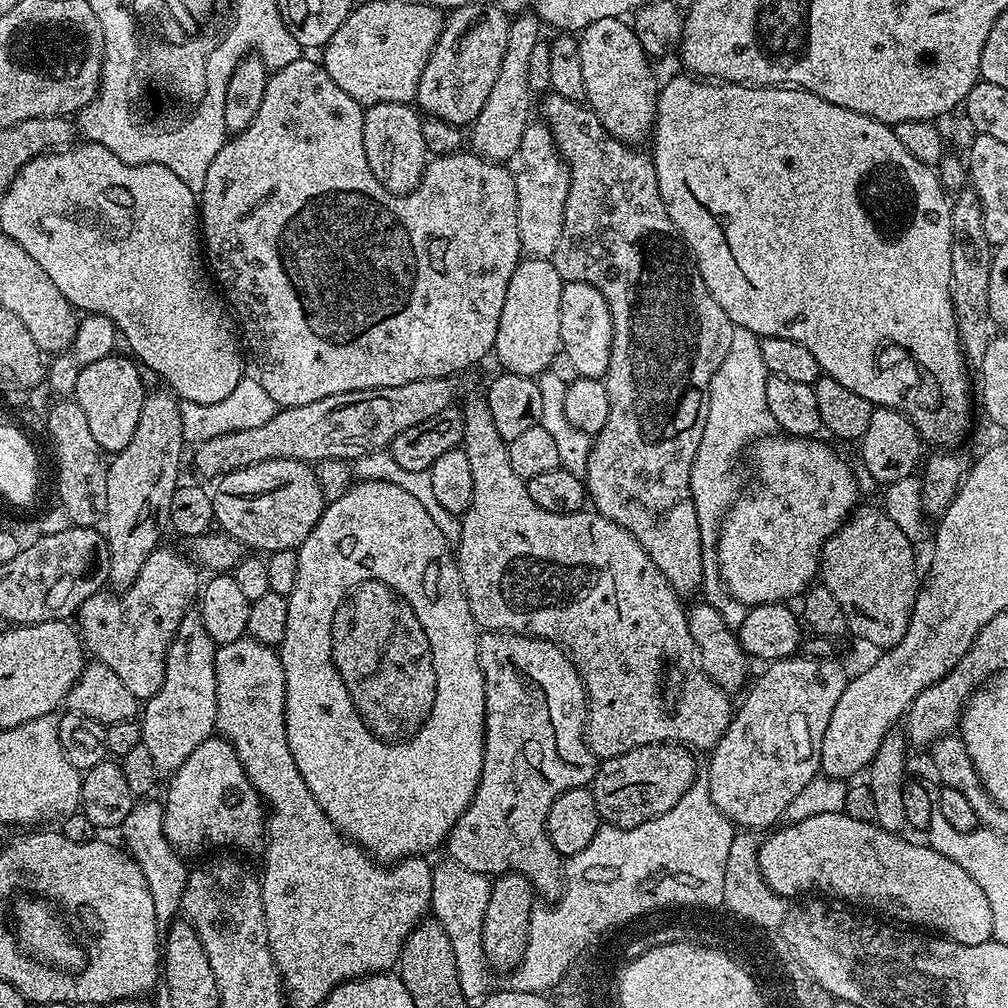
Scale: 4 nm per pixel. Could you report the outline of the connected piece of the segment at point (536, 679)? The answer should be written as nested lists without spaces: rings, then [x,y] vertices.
[[[487,630],[479,633],[480,637],[480,669],[484,679],[486,690],[486,714],[484,715],[484,761],[482,762],[482,774],[476,787],[474,798],[466,806],[466,810],[458,818],[458,822],[450,830],[446,841],[447,855],[456,863],[466,866],[466,870],[483,872],[485,874],[499,874],[502,872],[517,872],[532,883],[533,889],[549,898],[560,895],[562,887],[562,857],[556,853],[554,846],[548,837],[548,831],[544,823],[550,814],[550,806],[558,794],[566,790],[583,788],[591,785],[592,779],[596,777],[598,767],[597,757],[593,756],[588,744],[584,740],[584,724],[588,721],[588,702],[584,694],[584,683],[577,674],[576,667],[572,665],[572,657],[549,640],[540,640],[536,636],[519,636],[513,632],[489,632]]]

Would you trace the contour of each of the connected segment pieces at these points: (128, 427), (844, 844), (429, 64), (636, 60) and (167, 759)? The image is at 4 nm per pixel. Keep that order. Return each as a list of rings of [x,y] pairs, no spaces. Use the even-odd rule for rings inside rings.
[[[113,354],[98,362],[83,365],[74,393],[76,404],[82,406],[82,414],[86,414],[86,422],[94,433],[94,442],[98,442],[105,454],[126,450],[134,429],[138,427],[138,418],[142,418],[146,395],[144,380],[140,377],[141,365],[127,355],[120,355]]]
[[[843,812],[817,814],[784,826],[769,831],[763,837],[759,855],[761,878],[768,883],[770,891],[780,897],[791,898],[799,892],[829,892],[840,900],[861,900],[866,907],[885,912],[888,915],[885,917],[895,918],[901,925],[939,934],[945,940],[978,946],[992,939],[994,914],[990,914],[986,890],[978,886],[978,882],[974,882],[974,878],[970,878],[968,871],[958,866],[958,862],[946,858],[946,854],[927,843],[903,840],[903,835],[888,832],[875,822],[858,822]]]
[[[470,2],[461,8],[451,9],[444,20],[444,28],[440,31],[438,42],[426,62],[426,70],[422,70],[422,78],[418,82],[415,103],[419,111],[457,126],[471,125],[472,121],[478,118],[482,106],[486,106],[486,98],[490,98],[490,89],[498,78],[502,54],[506,54],[509,23],[509,13],[494,2],[488,4]]]
[[[615,16],[598,18],[598,22],[590,22],[583,32],[579,33],[580,53],[582,54],[582,78],[584,79],[584,95],[587,107],[606,126],[606,130],[623,144],[640,146],[644,139],[651,137],[656,123],[656,98],[658,83],[652,77],[650,57],[642,50],[636,37],[635,27],[631,23]]]
[[[185,611],[176,621],[176,633],[168,643],[167,652],[162,656],[162,675],[156,693],[143,701],[142,715],[139,717],[140,738],[150,750],[150,758],[154,758],[157,773],[171,774],[202,746],[204,740],[213,735],[216,727],[216,643],[206,634],[206,626],[202,622],[199,611]]]

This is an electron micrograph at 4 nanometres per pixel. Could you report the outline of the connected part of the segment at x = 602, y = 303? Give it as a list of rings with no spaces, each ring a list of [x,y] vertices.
[[[567,282],[560,307],[560,347],[568,355],[577,377],[599,380],[608,372],[612,349],[612,315],[606,298],[594,286]]]

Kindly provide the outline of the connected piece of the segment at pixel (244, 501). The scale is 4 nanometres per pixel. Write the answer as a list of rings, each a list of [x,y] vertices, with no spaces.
[[[267,460],[228,472],[215,481],[212,492],[219,531],[233,536],[245,549],[260,554],[299,549],[322,518],[326,501],[315,467],[302,460]]]

